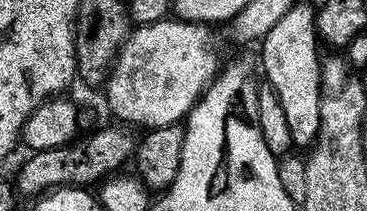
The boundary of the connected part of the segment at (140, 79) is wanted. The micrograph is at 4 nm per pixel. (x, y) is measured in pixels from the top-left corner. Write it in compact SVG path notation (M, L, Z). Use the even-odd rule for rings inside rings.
M167 16L151 26L134 26L126 35L126 41L118 49L118 56L104 83L106 106L122 124L139 122L142 128L181 123L198 103L206 87L218 77L218 46L209 25L200 22L184 22L181 18Z

